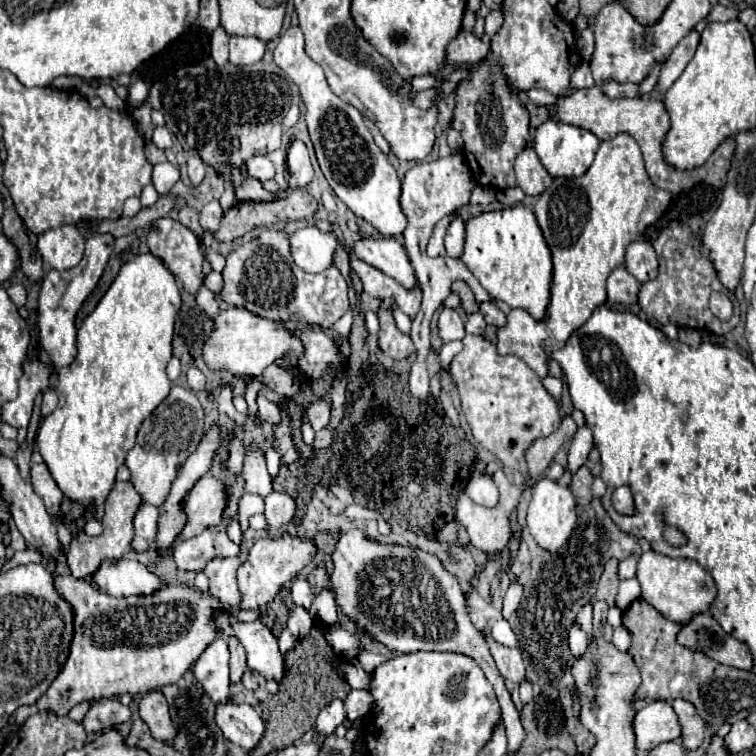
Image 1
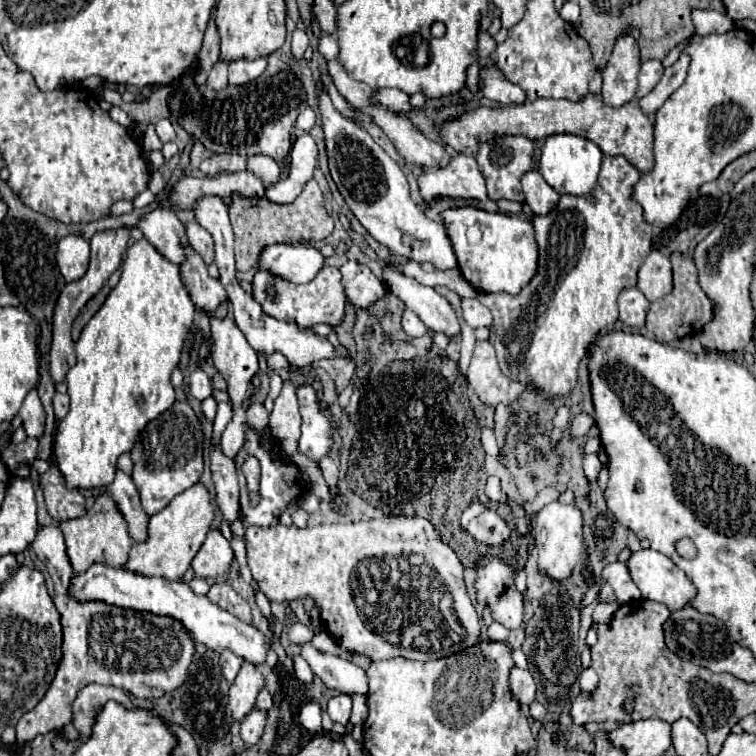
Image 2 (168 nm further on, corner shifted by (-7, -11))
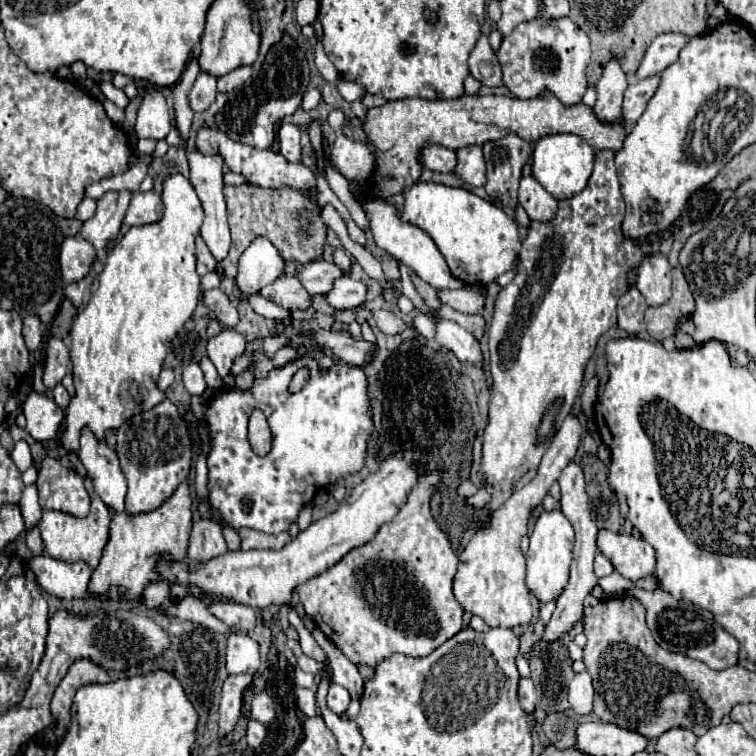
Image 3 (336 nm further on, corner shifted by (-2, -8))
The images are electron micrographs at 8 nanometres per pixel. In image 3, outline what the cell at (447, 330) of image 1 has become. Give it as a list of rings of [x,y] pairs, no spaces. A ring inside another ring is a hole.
[[[416,314],[414,326],[416,326],[416,330],[418,330],[424,338],[434,338],[434,334],[436,334],[436,326],[434,326],[434,322],[432,322],[426,314]]]

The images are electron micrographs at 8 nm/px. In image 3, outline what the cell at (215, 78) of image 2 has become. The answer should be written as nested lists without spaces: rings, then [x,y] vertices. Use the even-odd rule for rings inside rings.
[[[200,74],[196,78],[196,82],[192,84],[192,90],[188,94],[188,102],[190,102],[190,108],[194,112],[204,112],[216,98],[216,78],[210,76],[210,74]]]

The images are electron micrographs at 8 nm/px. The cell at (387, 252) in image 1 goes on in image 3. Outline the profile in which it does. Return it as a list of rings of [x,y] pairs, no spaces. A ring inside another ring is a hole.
[[[438,318],[436,326],[438,326],[436,342],[440,342],[440,346],[452,350],[462,364],[472,364],[472,366],[482,368],[480,342],[466,328],[442,318]]]

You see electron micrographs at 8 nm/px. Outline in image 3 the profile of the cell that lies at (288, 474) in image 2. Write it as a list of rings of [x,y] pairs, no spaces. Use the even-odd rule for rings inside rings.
[[[302,356],[286,364],[284,368],[270,370],[266,378],[254,378],[252,388],[248,390],[238,390],[236,386],[220,388],[218,394],[214,394],[210,400],[204,402],[204,422],[212,440],[212,448],[208,454],[210,506],[216,508],[224,518],[224,522],[228,522],[234,528],[252,528],[266,534],[280,534],[286,532],[290,524],[296,522],[300,508],[312,502],[320,486],[328,488],[346,474],[360,472],[360,468],[364,466],[366,448],[374,432],[374,422],[370,414],[370,396],[368,396],[368,376],[360,366],[350,366],[346,362],[336,362],[328,372],[322,372],[318,360],[314,360],[312,356]],[[302,366],[310,368],[310,380],[300,392],[290,394],[288,384],[294,372]],[[254,408],[260,408],[264,412],[272,432],[272,450],[266,456],[254,454],[246,438],[248,418]],[[244,468],[280,468],[280,474],[276,480],[268,480],[266,474],[264,484],[260,488],[260,478],[254,478],[256,476],[254,472],[244,472]],[[244,502],[248,502],[250,508],[248,512],[244,512]]]

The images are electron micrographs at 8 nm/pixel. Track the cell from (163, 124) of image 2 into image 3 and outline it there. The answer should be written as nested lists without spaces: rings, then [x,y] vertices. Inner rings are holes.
[[[148,90],[142,98],[138,120],[136,120],[136,134],[138,138],[166,138],[170,132],[170,114],[166,106],[166,98],[162,90]]]

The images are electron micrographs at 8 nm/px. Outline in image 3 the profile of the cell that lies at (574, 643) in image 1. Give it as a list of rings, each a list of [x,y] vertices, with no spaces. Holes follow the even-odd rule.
[[[586,670],[580,674],[574,674],[574,678],[570,680],[570,686],[568,686],[568,702],[570,702],[572,710],[580,716],[590,714],[592,696],[594,696],[594,688],[592,688],[590,674]]]

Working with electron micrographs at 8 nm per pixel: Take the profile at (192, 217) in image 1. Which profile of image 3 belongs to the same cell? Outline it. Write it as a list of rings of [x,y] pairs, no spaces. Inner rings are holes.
[[[200,236],[196,238],[196,258],[198,258],[196,270],[198,270],[200,276],[204,276],[204,274],[208,274],[208,272],[216,272],[218,262],[216,262],[216,258],[210,254],[206,242],[204,242]]]

